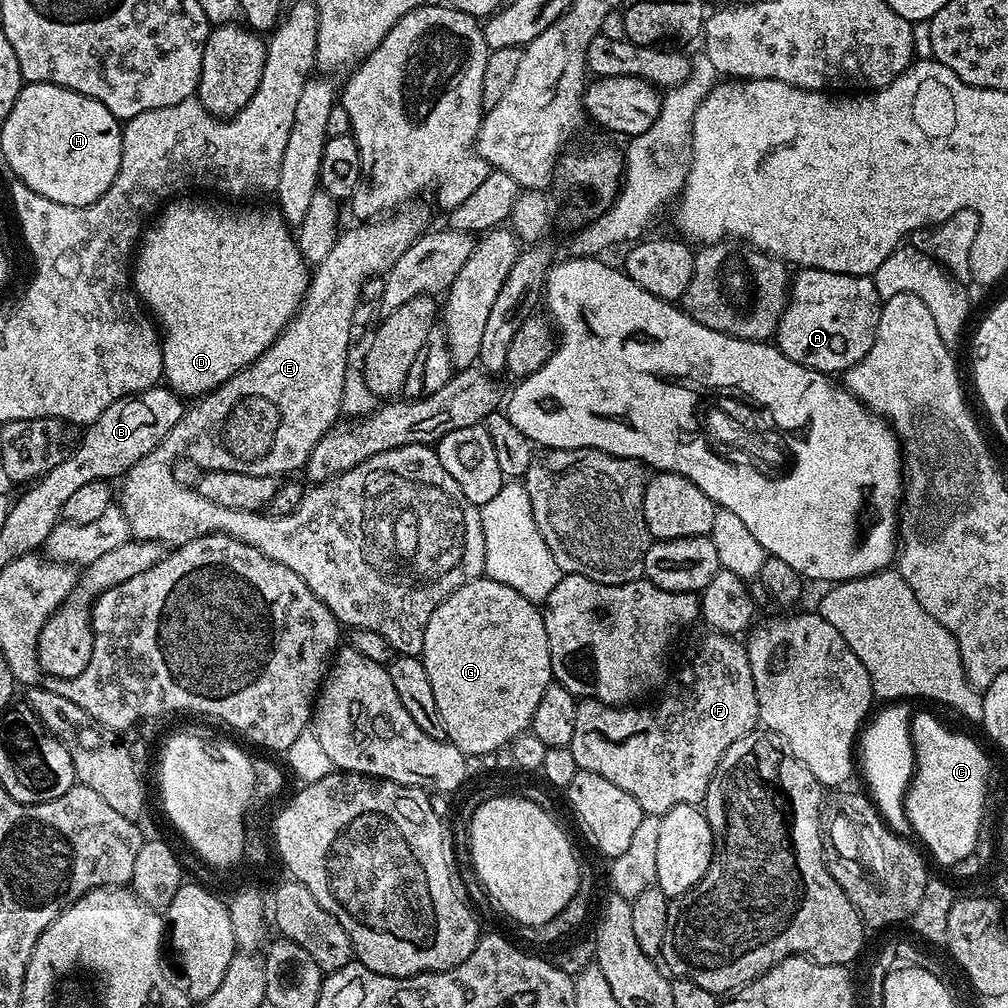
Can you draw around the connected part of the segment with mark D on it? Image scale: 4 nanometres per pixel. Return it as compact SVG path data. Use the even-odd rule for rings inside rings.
M173 199L163 209L163 212L165 211L164 217L156 225L153 223L143 233L138 244L138 251L134 256L134 267L131 269L132 287L135 288L137 296L146 305L147 311L154 317L155 323L162 329L163 379L166 381L167 387L171 388L173 392L177 392L182 398L189 398L188 396L199 398L207 396L215 388L221 388L231 376L250 367L280 337L280 333L287 328L292 317L296 315L296 311L300 309L304 295L308 292L310 268L305 264L304 255L300 253L300 247L296 244L293 229L284 221L284 215L275 207L227 208L224 204L207 204L204 200L180 199Z

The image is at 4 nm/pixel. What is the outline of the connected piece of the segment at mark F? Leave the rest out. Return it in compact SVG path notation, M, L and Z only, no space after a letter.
M705 631L705 636L696 644L696 649L688 656L688 661L676 672L676 681L672 685L667 685L668 693L661 698L657 704L652 704L649 708L640 708L644 706L613 706L603 704L597 700L581 699L576 706L574 714L574 738L568 743L568 749L574 754L574 762L579 770L590 770L590 774L602 774L602 778L614 782L614 786L626 790L638 806L649 816L662 817L668 813L674 806L679 804L699 805L704 799L706 790L710 786L710 778L714 778L714 770L718 770L718 762L722 762L722 754L738 738L746 738L757 731L760 724L760 711L758 710L758 698L754 690L754 674L750 674L750 658L748 657L747 647L735 636L725 636L722 632Z

